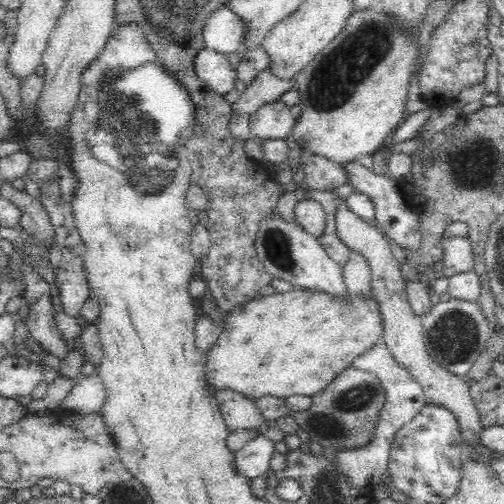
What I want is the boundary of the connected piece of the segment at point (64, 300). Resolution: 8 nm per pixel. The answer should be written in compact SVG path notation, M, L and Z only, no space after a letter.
M66 248L70 254L62 254L62 250L50 250L50 266L54 266L53 286L56 286L63 311L71 317L79 317L89 297L89 284L83 272L82 260L79 256L83 248Z

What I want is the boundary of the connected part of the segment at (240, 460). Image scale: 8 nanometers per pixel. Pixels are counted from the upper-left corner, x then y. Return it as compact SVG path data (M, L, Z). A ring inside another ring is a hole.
M258 435L249 440L240 450L234 452L234 465L236 470L246 478L256 478L268 473L270 458L274 449L275 441Z

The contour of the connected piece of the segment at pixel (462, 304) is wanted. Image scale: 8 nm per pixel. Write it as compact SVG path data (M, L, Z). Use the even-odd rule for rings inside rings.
M451 299L433 304L426 314L418 315L424 331L427 352L438 361L440 366L457 374L466 376L476 358L482 354L494 328L488 322L486 315L479 309L476 300Z

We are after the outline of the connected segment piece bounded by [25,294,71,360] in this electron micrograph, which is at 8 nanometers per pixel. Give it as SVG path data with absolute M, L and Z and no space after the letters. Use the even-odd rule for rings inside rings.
M44 294L29 308L25 325L29 336L39 344L43 351L59 360L64 360L71 350L56 324L55 313L50 294Z

